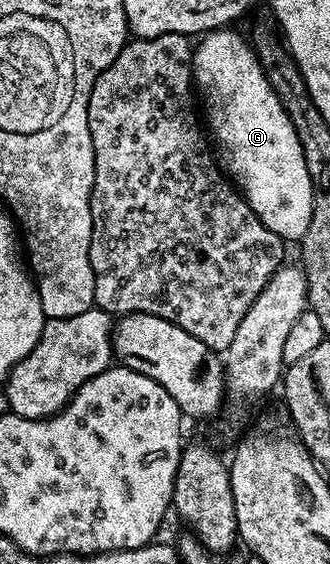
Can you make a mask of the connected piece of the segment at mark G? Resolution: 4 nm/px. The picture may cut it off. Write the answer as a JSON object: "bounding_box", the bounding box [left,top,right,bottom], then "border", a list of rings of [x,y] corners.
{"bounding_box":[191,27,313,242],"border":[[[231,27],[214,29],[198,38],[191,54],[191,75],[194,88],[201,98],[201,105],[207,108],[205,125],[213,138],[217,150],[217,161],[224,174],[243,194],[249,207],[284,242],[298,242],[309,227],[313,211],[313,183],[309,179],[309,167],[305,167],[308,154],[303,150],[303,141],[295,130],[289,114],[283,110],[283,101],[271,86],[268,70],[261,67],[255,50],[246,36],[243,37]]]}

